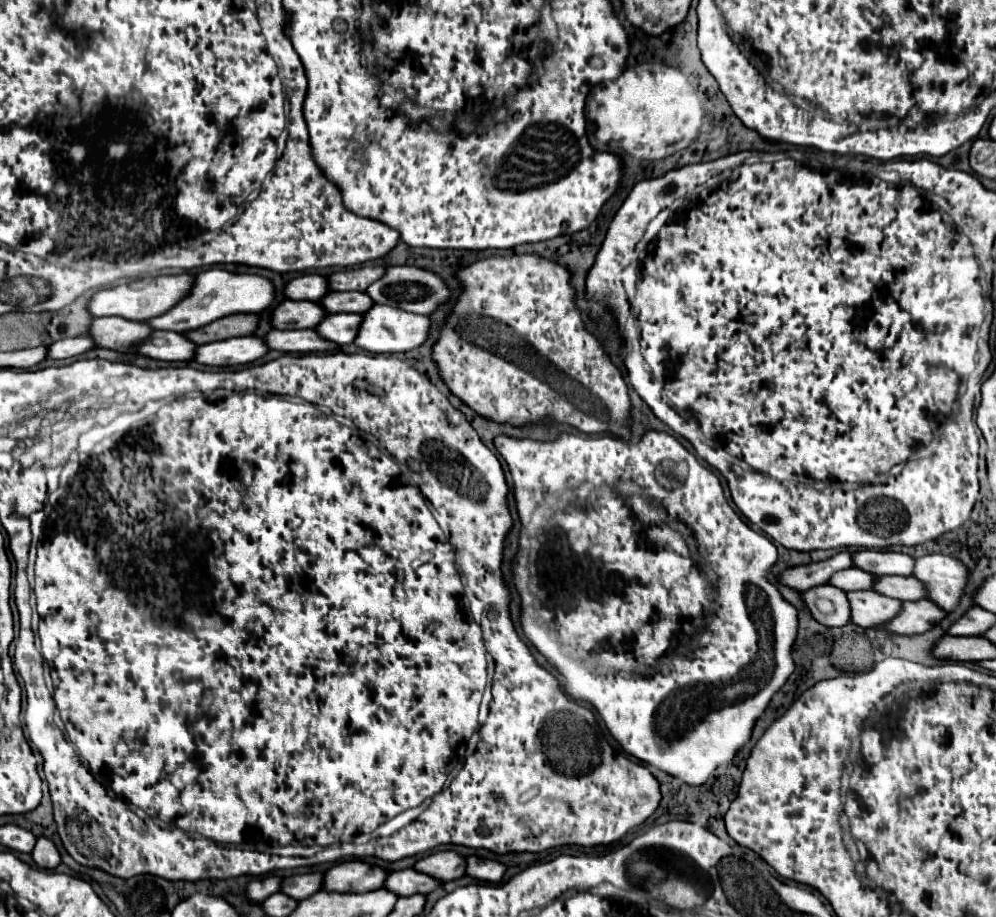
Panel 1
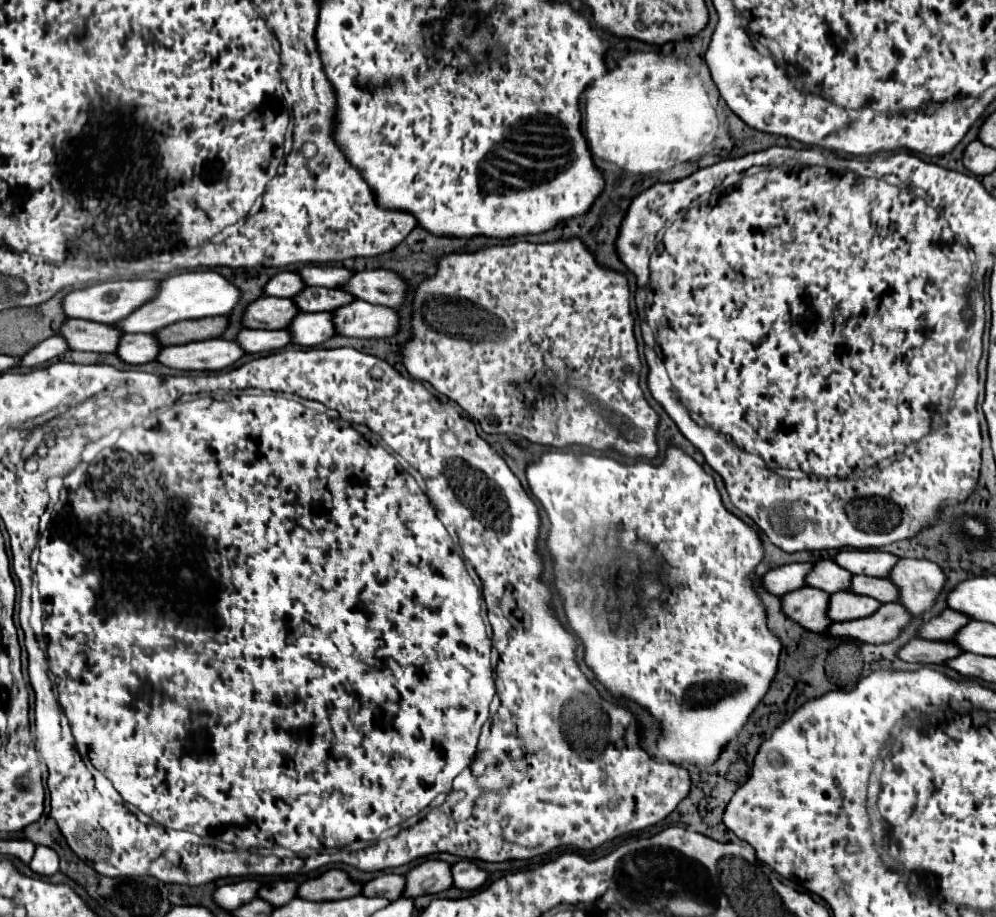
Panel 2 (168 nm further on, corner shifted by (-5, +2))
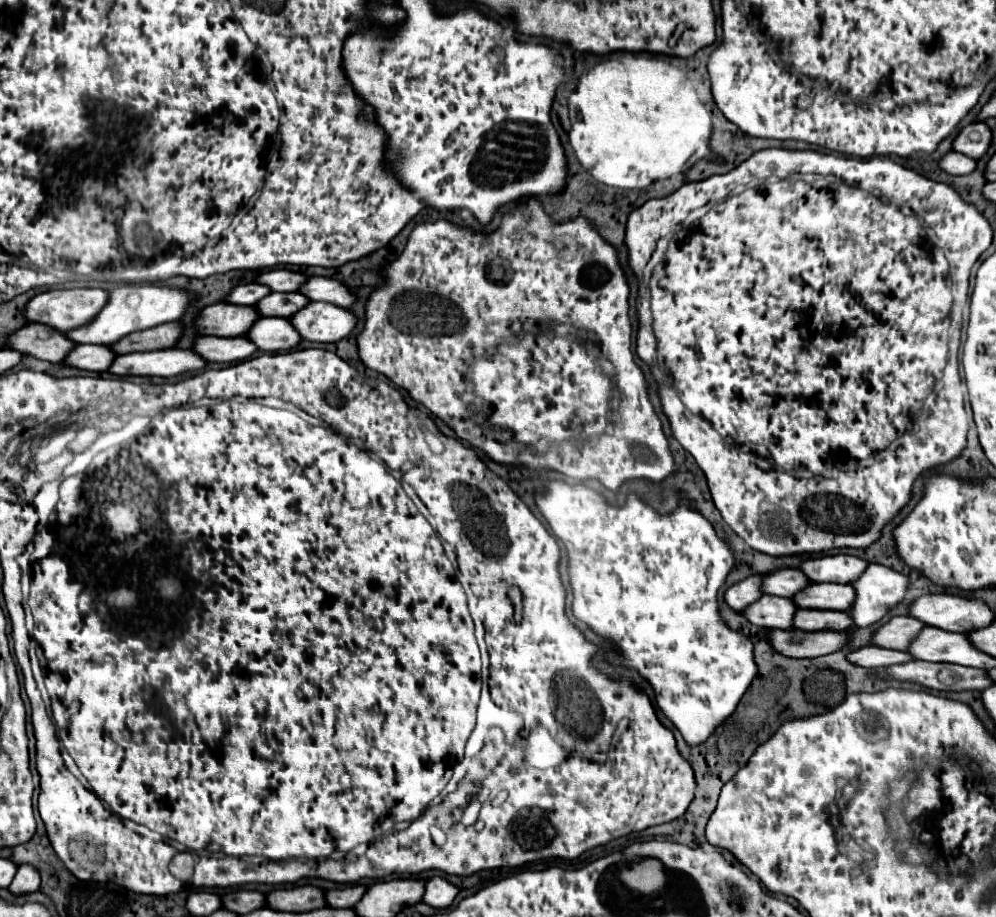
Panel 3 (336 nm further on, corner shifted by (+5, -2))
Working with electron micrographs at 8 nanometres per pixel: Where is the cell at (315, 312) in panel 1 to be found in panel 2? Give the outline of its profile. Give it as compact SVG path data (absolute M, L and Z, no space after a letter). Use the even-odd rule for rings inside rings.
M260 297L244 315L244 325L250 329L286 329L300 313L292 299Z

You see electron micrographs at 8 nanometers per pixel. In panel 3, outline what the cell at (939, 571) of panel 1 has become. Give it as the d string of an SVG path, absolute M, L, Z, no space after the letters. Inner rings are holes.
M872 563L850 585L854 587L856 599L848 609L848 615L854 625L866 627L880 621L890 607L904 599L908 577L892 571L890 567Z

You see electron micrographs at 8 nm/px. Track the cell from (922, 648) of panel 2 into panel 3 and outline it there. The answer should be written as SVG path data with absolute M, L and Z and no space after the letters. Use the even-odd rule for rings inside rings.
M860 647L852 653L846 655L846 659L852 665L858 667L866 667L866 669L882 669L888 665L898 665L898 663L906 663L910 661L910 655L906 655L904 651L894 651L894 649L882 649L882 647Z

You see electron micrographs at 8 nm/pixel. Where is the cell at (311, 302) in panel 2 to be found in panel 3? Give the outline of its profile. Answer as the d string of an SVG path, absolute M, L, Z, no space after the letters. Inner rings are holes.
M270 293L256 303L256 311L260 317L290 317L306 303L310 301L300 293Z

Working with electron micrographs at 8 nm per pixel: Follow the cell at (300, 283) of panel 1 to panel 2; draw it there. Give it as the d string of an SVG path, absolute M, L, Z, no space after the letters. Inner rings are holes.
M284 271L284 273L278 273L274 275L268 285L266 285L266 295L272 295L272 297L296 297L302 289L306 287L306 283L300 279L300 273L290 273L290 271Z

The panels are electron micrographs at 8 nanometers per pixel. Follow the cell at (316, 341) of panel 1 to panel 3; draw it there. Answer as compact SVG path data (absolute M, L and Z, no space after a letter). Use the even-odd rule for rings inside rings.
M198 337L192 345L192 351L206 363L236 363L256 353L256 347L246 337Z

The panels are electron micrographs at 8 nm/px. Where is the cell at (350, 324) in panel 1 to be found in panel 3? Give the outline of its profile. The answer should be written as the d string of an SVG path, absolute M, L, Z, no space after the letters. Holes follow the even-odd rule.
M260 317L248 329L246 337L260 351L270 351L270 353L290 351L290 349L296 349L296 345L300 343L300 337L296 335L294 327L290 327L288 319L266 319L266 317Z

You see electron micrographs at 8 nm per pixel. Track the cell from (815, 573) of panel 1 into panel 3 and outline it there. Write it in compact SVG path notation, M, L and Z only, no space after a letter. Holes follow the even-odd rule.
M752 575L752 577L728 587L724 593L724 601L728 603L730 609L744 611L746 605L750 605L762 597L762 593L758 591L758 583L762 583L762 575Z

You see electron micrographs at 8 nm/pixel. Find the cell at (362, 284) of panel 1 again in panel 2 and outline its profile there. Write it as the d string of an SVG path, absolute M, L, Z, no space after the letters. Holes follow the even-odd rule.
M306 265L300 269L300 273L302 273L304 283L326 287L326 289L340 289L354 275L354 271L346 267L318 267L318 265Z

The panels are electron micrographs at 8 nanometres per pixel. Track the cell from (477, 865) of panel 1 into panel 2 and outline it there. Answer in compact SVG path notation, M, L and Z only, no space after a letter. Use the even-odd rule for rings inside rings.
M468 859L458 861L452 867L452 875L454 875L454 885L460 889L478 889L488 879L488 871L476 867L476 863Z

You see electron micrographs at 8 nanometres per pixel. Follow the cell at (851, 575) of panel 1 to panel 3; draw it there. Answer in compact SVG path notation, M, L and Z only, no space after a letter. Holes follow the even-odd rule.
M776 569L762 577L760 591L764 595L794 597L806 585L808 585L808 579L804 579L804 575L798 569Z

